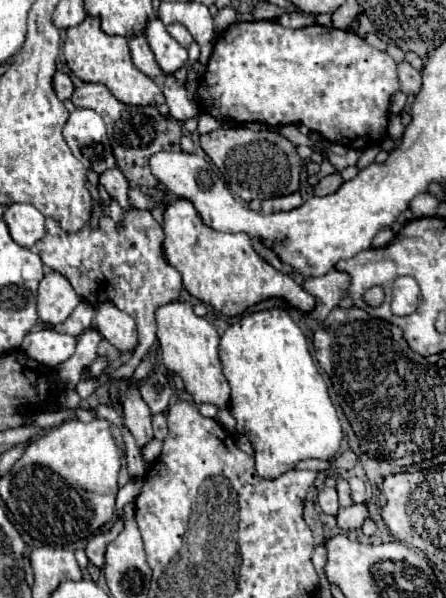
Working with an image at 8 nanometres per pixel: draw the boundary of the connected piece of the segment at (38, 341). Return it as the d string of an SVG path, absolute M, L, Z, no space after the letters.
M44 328L28 334L20 346L20 350L32 360L54 368L66 362L76 348L76 338L68 334L58 334L54 328Z

